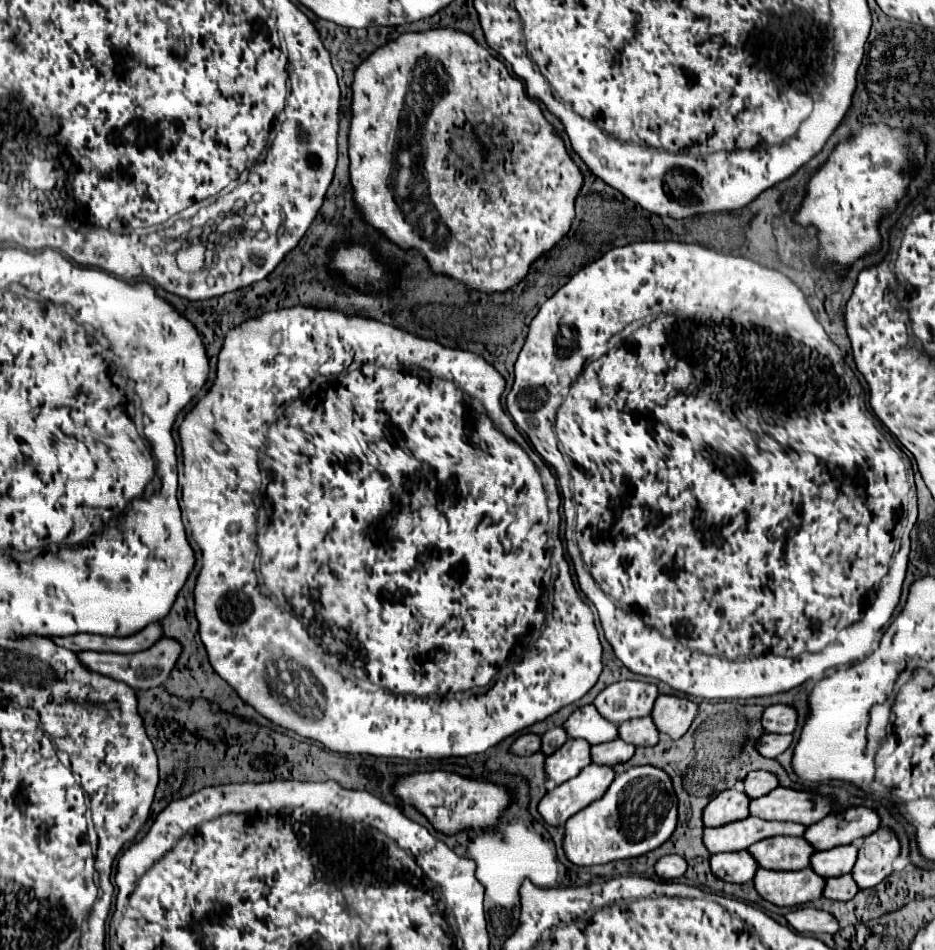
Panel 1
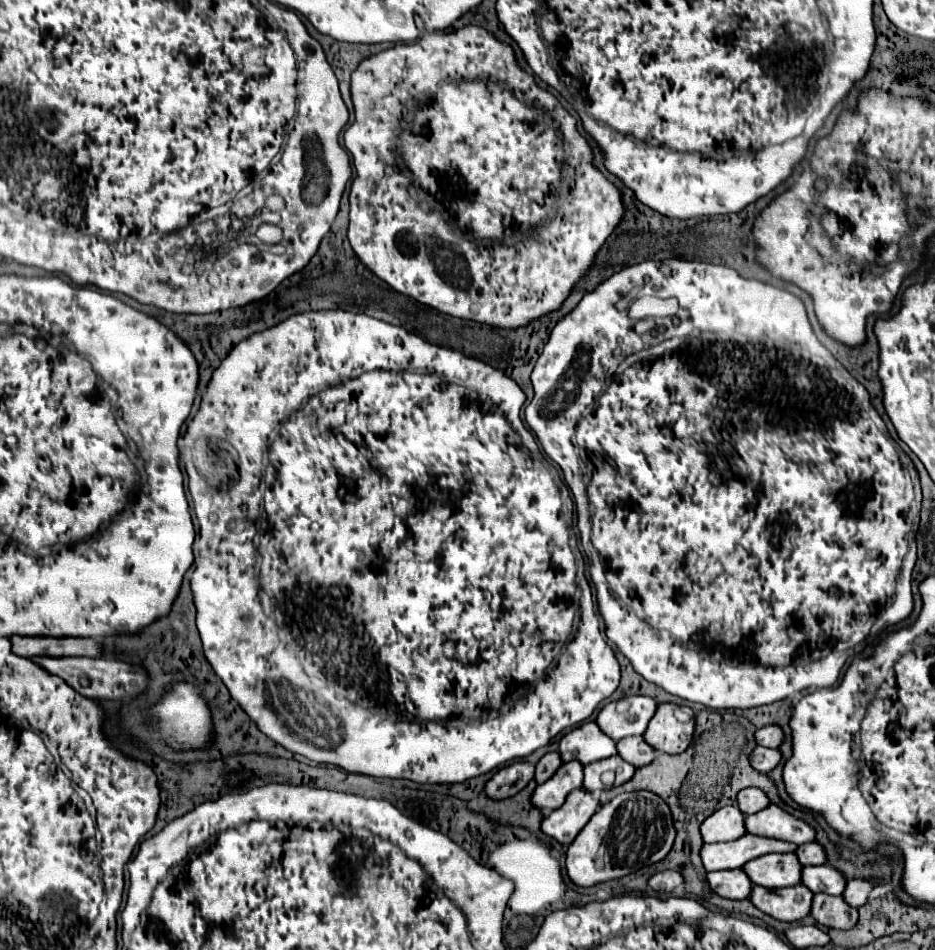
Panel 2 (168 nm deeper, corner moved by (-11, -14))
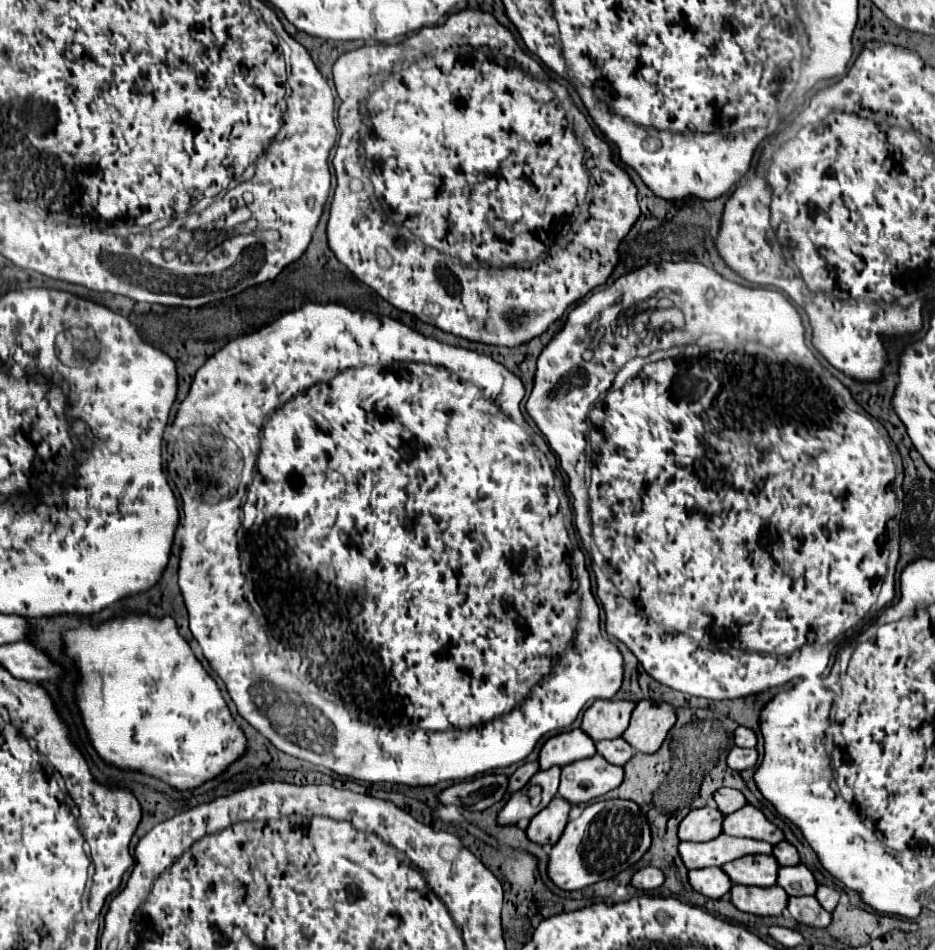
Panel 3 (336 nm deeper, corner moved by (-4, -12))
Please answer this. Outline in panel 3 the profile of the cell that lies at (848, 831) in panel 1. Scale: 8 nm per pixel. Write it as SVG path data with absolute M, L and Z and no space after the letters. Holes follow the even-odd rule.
M780 841L780 843L776 843L774 847L772 847L772 855L776 857L776 861L778 861L778 865L798 865L800 863L800 857L798 857L798 851L790 845L790 843L786 843L786 841Z

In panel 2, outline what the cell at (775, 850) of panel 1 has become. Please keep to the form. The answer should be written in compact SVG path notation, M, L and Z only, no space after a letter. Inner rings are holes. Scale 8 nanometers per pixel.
M769 853L745 863L743 869L755 885L779 889L801 883L803 865L799 863L795 853Z

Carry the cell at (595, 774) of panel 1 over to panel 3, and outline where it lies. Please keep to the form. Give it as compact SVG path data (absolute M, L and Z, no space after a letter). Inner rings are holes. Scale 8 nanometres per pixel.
M554 797L546 809L542 809L536 817L532 817L526 835L530 841L538 845L554 845L558 841L558 835L562 835L562 829L568 823L568 811L570 805L562 801L562 797Z

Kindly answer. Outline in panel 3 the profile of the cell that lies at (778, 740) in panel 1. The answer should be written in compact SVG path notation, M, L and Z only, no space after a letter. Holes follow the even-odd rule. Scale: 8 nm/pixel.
M732 747L728 757L726 757L726 765L734 771L744 771L748 767L754 767L758 759L756 749L742 749L742 747Z

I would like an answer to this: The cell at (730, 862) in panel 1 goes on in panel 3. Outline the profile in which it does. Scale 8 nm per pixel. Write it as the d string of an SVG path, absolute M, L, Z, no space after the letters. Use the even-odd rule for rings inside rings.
M718 867L688 871L688 881L694 891L698 891L710 899L720 899L722 895L726 895L730 891L730 885L732 885L730 879Z

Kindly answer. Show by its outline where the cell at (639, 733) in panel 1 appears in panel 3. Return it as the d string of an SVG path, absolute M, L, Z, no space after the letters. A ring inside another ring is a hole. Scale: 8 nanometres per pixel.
M622 739L598 741L596 743L596 753L602 755L606 761L610 761L614 765L624 765L634 755L630 745L626 745L626 741L622 741Z

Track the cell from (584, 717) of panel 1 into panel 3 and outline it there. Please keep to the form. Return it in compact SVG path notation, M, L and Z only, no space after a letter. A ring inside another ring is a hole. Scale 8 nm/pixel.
M572 729L572 731L562 731L550 737L540 747L538 765L540 765L540 771L544 771L554 765L562 767L592 755L596 755L594 741L590 741L590 737L586 737L586 733L582 733L580 729Z

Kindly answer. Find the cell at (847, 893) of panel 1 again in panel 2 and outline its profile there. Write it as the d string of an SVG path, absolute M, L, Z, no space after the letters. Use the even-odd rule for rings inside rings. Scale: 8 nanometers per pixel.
M817 893L813 897L813 907L811 907L811 915L829 927L837 927L837 929L849 929L857 923L859 919L859 909L851 907L843 897L833 897L833 895L825 895L825 893Z

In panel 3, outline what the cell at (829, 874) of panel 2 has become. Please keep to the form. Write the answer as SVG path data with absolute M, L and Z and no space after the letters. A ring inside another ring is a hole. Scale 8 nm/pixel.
M792 865L792 867L780 867L776 885L780 885L788 895L814 895L816 893L816 881L806 865Z

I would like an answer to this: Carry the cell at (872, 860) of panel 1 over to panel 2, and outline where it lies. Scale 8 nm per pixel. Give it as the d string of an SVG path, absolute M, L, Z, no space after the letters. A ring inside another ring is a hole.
M851 879L847 881L847 889L845 889L845 901L849 901L851 907L863 907L867 903L867 895L871 893L871 889L877 887L877 881L871 879Z

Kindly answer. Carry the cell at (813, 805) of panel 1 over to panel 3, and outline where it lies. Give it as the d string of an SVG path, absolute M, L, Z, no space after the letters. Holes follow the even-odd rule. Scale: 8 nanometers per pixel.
M744 805L742 809L730 813L722 821L722 833L734 835L734 837L748 837L766 841L770 845L776 845L778 841L784 841L782 831L772 825L756 807Z

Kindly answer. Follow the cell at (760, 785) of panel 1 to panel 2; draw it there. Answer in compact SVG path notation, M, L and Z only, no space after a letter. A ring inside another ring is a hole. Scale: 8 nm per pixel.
M749 787L749 789L739 791L737 801L739 801L739 809L745 815L751 815L751 813L757 813L757 811L769 807L769 797L765 795L765 791L761 791L757 787Z

